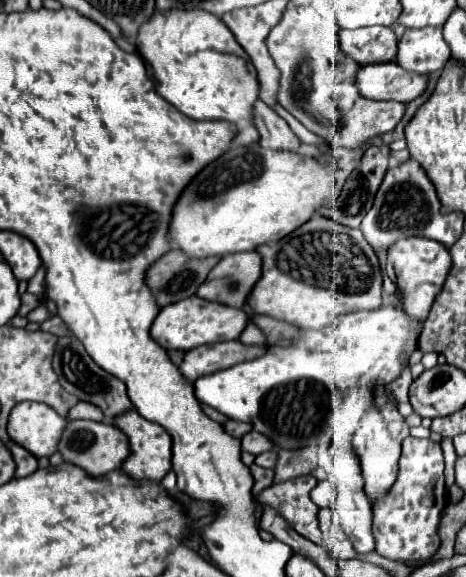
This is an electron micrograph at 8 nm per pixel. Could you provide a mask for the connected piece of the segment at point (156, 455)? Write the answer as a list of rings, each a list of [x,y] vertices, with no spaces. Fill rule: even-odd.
[[[126,410],[124,414],[116,416],[110,420],[118,430],[122,430],[130,442],[130,454],[126,456],[122,470],[132,476],[132,478],[148,478],[148,480],[162,480],[166,472],[172,468],[170,458],[172,458],[172,440],[168,432],[162,426],[156,426],[148,420],[144,420],[136,410]]]

